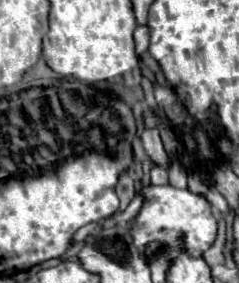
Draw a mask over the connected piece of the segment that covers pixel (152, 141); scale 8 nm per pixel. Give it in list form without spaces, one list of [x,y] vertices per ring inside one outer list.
[[[159,128],[145,130],[141,136],[141,140],[147,155],[153,163],[169,169],[173,161],[164,149]]]

